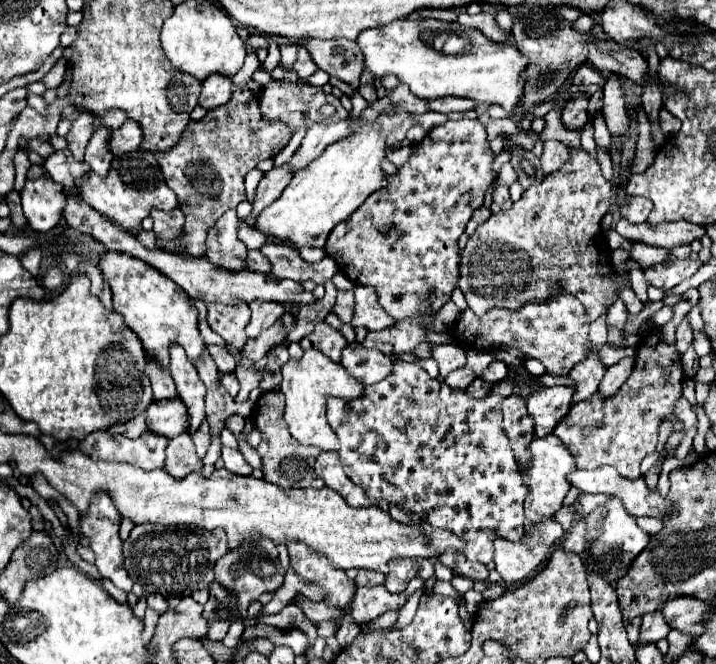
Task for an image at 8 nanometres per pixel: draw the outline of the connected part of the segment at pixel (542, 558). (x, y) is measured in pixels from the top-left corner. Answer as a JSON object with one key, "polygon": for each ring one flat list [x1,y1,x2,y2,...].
{"polygon":[[545,519,533,527,527,527,527,541,507,541,507,539,495,539,495,569,499,571,499,575,503,577,505,583,519,583,527,577,531,577,551,555,551,551,555,549,555,543,559,545,563,539,565,531,563,527,555,521,555,519]]}

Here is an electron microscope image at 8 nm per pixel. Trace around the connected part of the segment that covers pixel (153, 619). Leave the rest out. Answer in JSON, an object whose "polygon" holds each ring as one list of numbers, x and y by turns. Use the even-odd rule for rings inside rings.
{"polygon":[[147,608,144,616,145,629,143,630,143,640,148,642,154,635,155,627,159,620,159,613]]}

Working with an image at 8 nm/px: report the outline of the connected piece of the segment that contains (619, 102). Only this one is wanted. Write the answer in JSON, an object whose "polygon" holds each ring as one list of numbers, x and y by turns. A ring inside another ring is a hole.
{"polygon":[[617,73,607,77,603,87,603,101,605,101,605,123,613,137,625,137,631,125,627,103,623,99,623,87]]}

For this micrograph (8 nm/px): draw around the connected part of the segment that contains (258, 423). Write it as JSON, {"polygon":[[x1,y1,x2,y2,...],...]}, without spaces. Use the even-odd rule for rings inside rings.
{"polygon":[[281,391,261,393,261,397,257,399,257,403,253,407,253,423,261,431,261,435,267,439,267,445,269,445,269,451,263,457,263,479,273,485,279,485,279,487,323,489,325,487,323,479,319,479,313,471,315,459,319,457,319,449,305,447,291,437,291,433,287,431,287,423,283,419,283,411,285,411,285,399,283,399]]}

